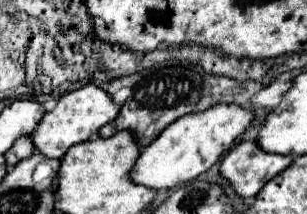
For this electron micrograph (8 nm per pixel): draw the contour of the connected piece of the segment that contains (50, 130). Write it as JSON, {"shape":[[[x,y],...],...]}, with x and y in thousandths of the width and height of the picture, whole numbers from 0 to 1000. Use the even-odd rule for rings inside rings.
{"shape":[[[283,388],[277,407],[205,444],[186,472],[179,509],[140,537],[134,575],[121,584],[121,612],[107,612],[107,631],[101,631],[107,678],[127,715],[153,724],[160,743],[199,743],[231,678],[290,659],[303,631],[322,621],[322,603],[336,584],[368,565],[381,547],[381,528],[388,528],[388,491],[375,491],[362,472],[355,435],[303,388]]]}

